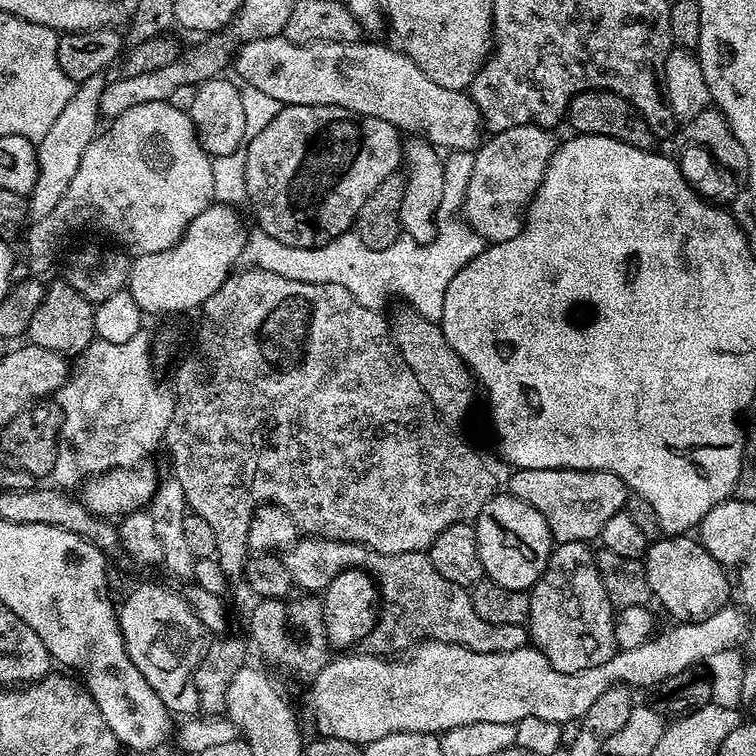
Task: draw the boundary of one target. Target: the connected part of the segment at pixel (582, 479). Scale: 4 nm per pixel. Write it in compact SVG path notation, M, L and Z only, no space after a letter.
M517 468L511 474L513 476L508 480L507 495L534 506L534 510L542 514L556 544L579 540L595 541L609 518L614 518L614 514L618 514L627 505L630 495L630 490L624 485L622 478L609 472L569 468L554 470Z

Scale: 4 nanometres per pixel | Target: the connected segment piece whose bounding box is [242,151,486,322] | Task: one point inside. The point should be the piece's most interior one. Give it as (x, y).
(419, 273)

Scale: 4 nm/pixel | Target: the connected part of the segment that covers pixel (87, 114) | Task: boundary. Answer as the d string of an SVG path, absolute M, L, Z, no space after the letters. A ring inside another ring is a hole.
M103 75L86 78L85 81L77 83L76 92L63 107L62 114L59 114L50 130L46 131L44 137L35 145L38 176L32 192L26 196L28 215L33 221L46 218L46 214L50 214L54 206L58 206L58 201L62 199L62 194L66 194L70 181L78 171L78 162L82 162L82 154L86 154L86 146L90 146L90 142L98 134L102 124L100 99L105 83Z

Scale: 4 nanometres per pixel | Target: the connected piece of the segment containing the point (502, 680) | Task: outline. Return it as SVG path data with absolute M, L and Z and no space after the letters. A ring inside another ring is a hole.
M732 607L719 608L705 620L673 623L673 628L662 636L658 634L647 640L638 650L617 651L610 662L574 674L554 670L554 666L550 666L550 662L535 646L519 648L506 654L488 654L441 640L425 640L417 643L414 651L408 654L413 656L405 655L403 658L340 654L337 660L336 657L329 659L328 665L311 681L308 708L312 711L312 724L320 736L342 738L361 746L377 742L395 732L443 734L452 728L474 722L516 724L522 718L546 718L546 722L561 725L570 719L581 719L586 710L590 710L590 706L594 706L594 702L598 702L598 698L602 698L607 688L614 684L631 686L636 690L651 689L674 674L682 674L682 670L703 665L714 654L739 649L739 644L743 645L746 640L745 613L739 607Z

